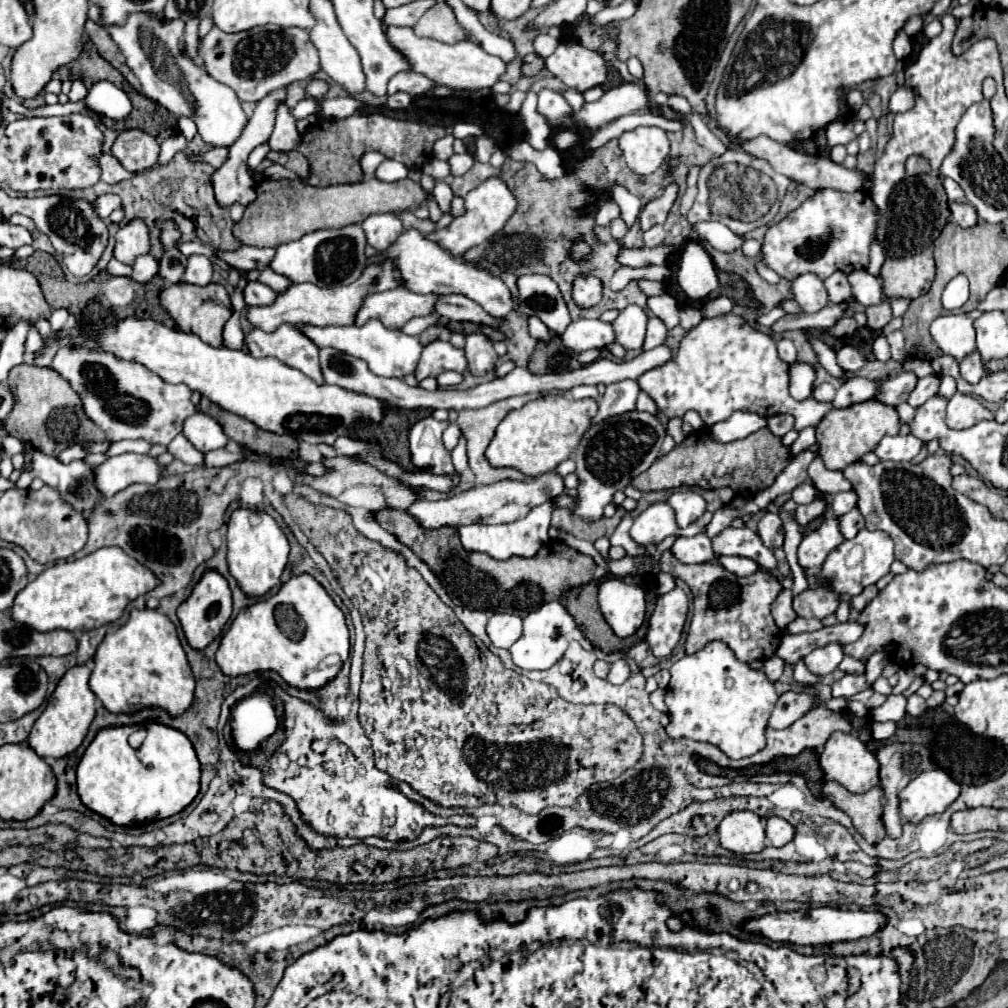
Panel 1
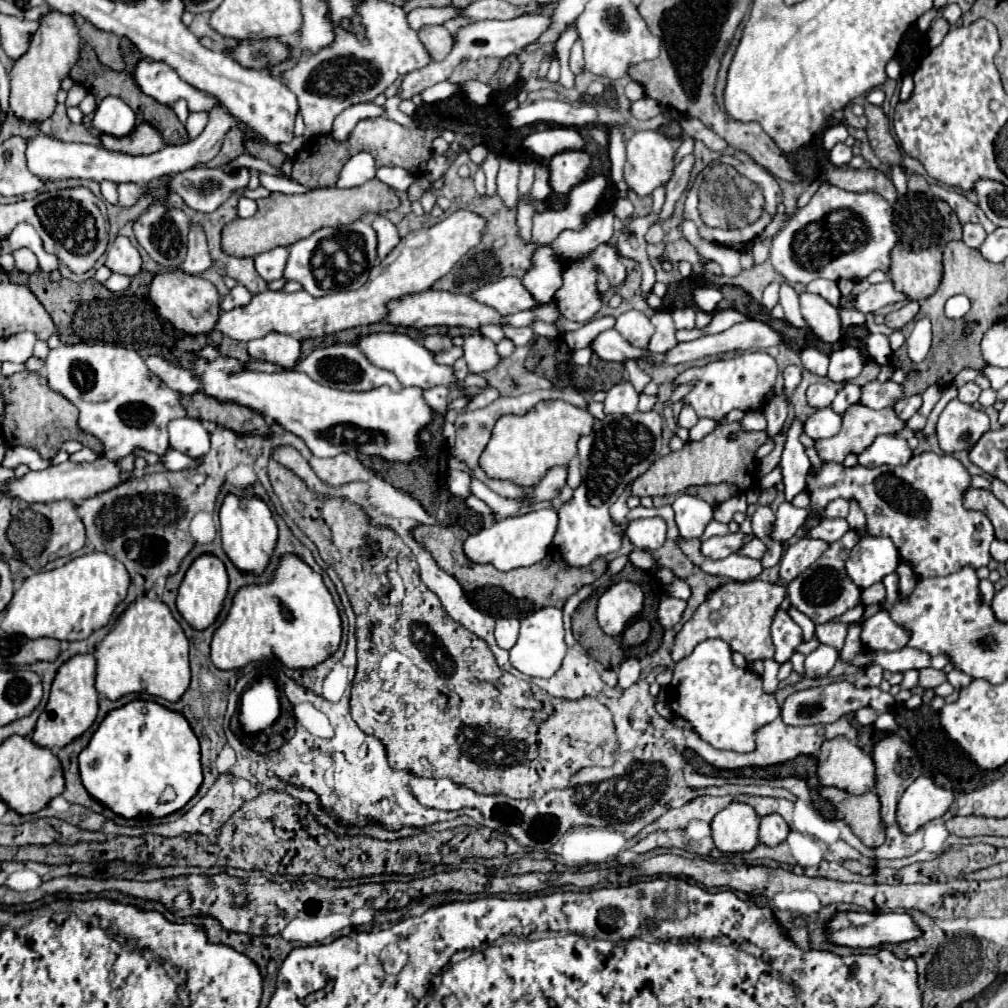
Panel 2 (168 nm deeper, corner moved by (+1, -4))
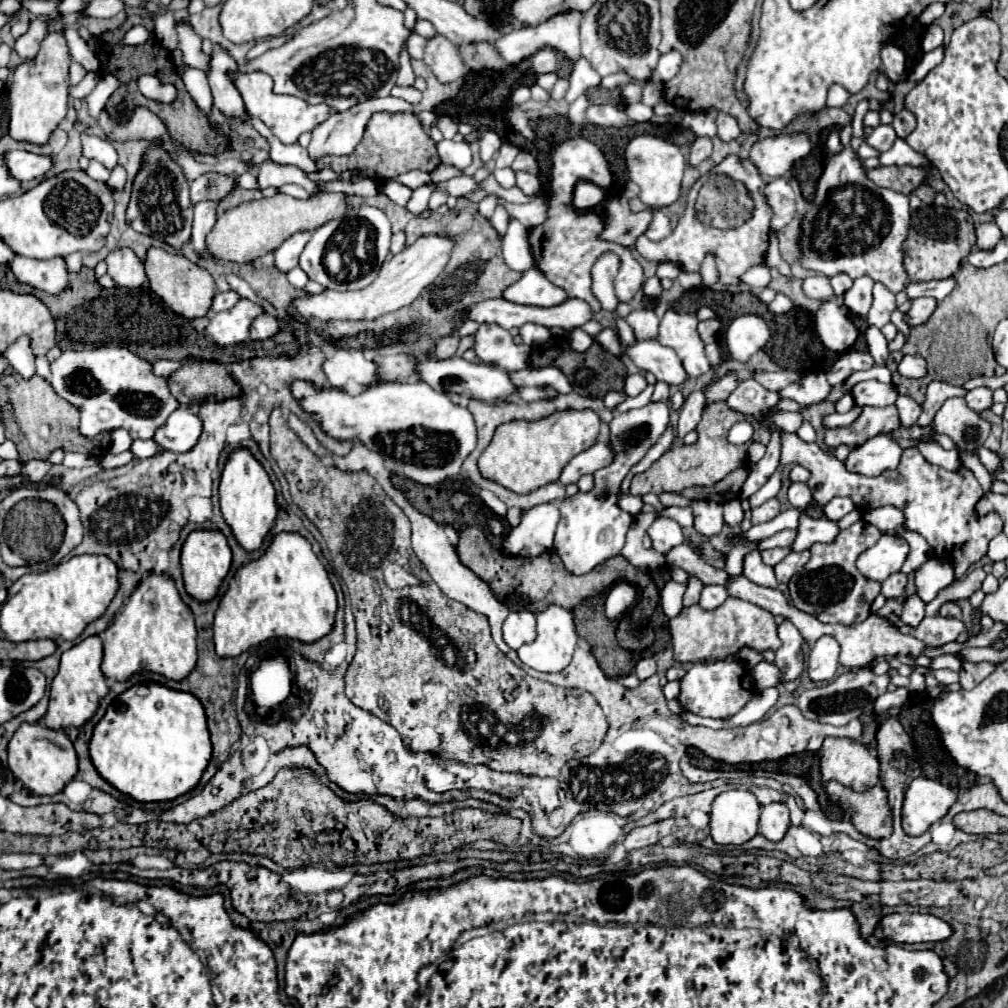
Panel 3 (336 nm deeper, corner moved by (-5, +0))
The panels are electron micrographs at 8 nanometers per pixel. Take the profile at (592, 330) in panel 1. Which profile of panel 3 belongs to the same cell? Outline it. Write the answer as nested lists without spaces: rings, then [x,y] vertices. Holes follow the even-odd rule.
[[[635,340],[623,348],[623,354],[633,360],[633,364],[645,372],[653,372],[657,380],[667,384],[681,384],[687,376],[677,354],[661,346],[657,340]]]

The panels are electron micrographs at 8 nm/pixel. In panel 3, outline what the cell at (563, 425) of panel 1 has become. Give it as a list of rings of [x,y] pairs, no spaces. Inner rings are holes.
[[[557,410],[547,418],[527,422],[511,420],[495,430],[491,444],[479,458],[479,470],[489,480],[511,488],[513,492],[527,494],[559,478],[563,466],[577,454],[591,448],[599,434],[599,416],[591,410]]]

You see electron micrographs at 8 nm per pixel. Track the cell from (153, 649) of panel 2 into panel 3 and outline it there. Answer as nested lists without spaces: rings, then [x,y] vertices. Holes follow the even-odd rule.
[[[163,574],[145,578],[99,638],[105,650],[101,672],[115,682],[125,682],[141,670],[151,670],[167,680],[181,682],[191,674],[197,662],[197,630],[193,614],[183,604],[173,580]]]

